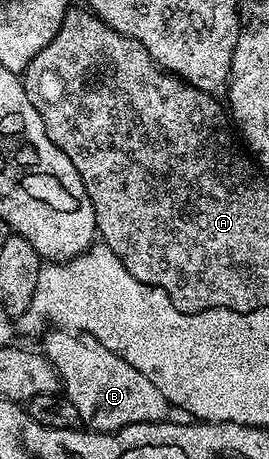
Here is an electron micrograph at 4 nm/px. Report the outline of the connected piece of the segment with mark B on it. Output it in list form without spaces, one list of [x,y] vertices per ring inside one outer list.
[[[58,328],[48,329],[42,338],[41,353],[57,372],[62,393],[73,400],[79,421],[88,431],[110,434],[129,424],[162,422],[168,417],[169,404],[161,391],[133,364],[125,364],[121,356],[105,348],[101,340]]]

